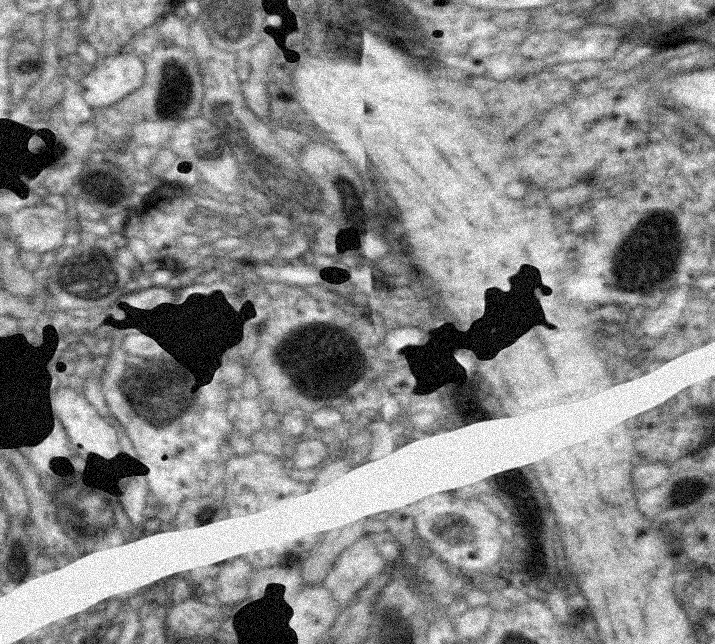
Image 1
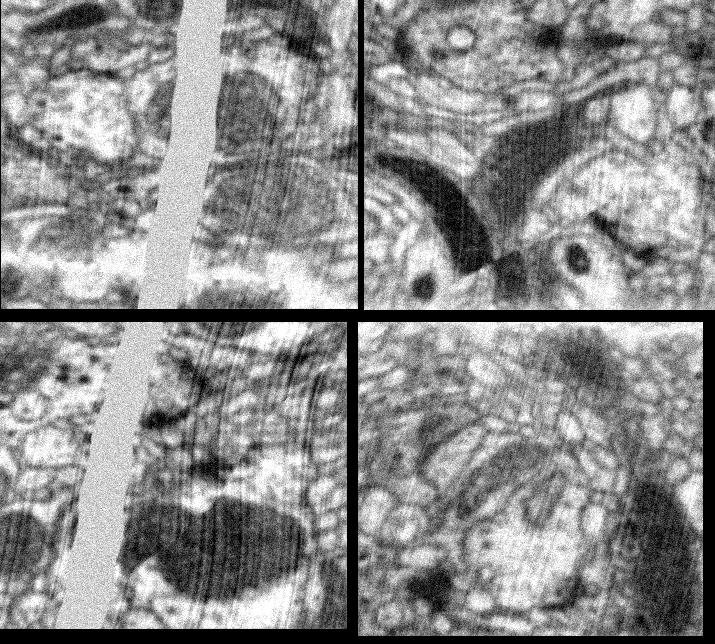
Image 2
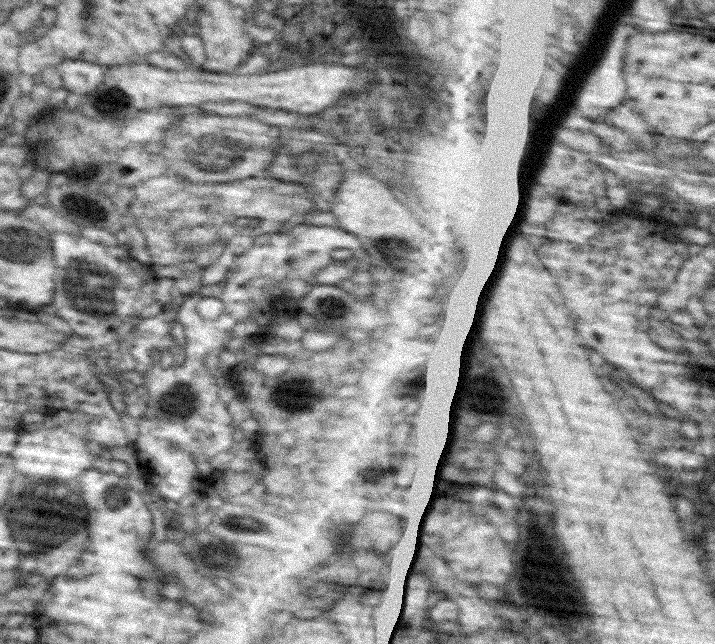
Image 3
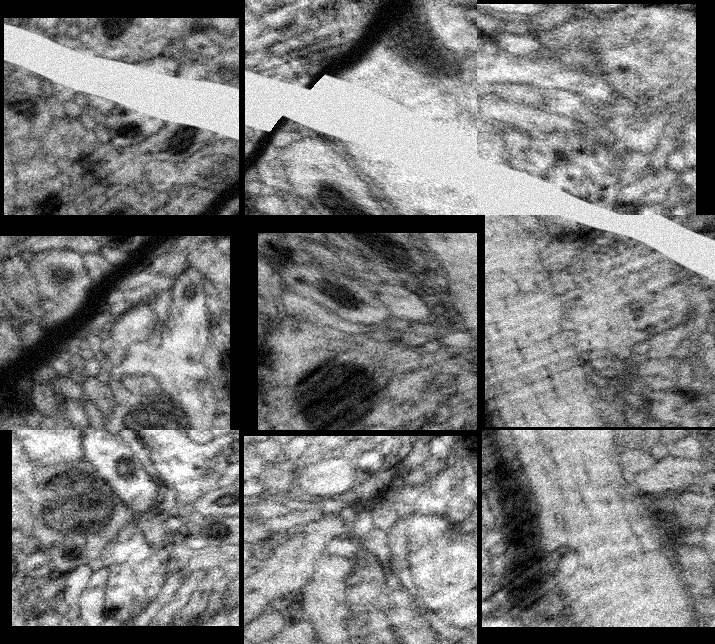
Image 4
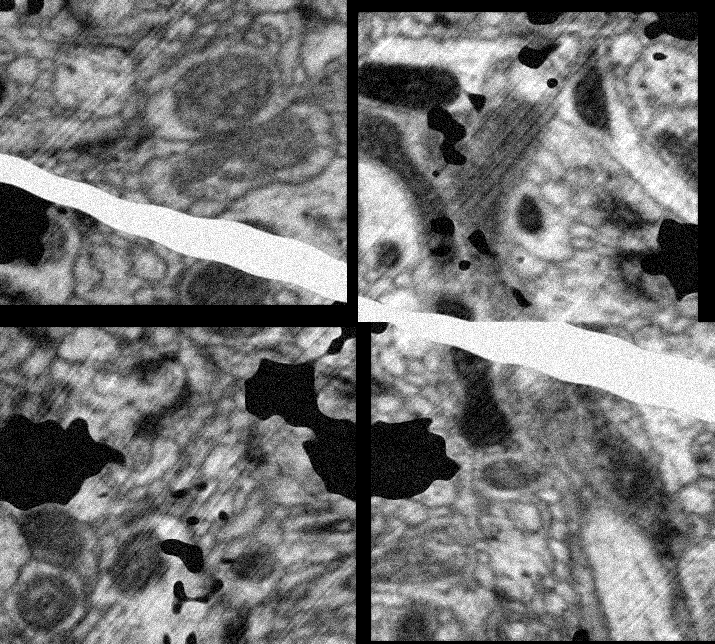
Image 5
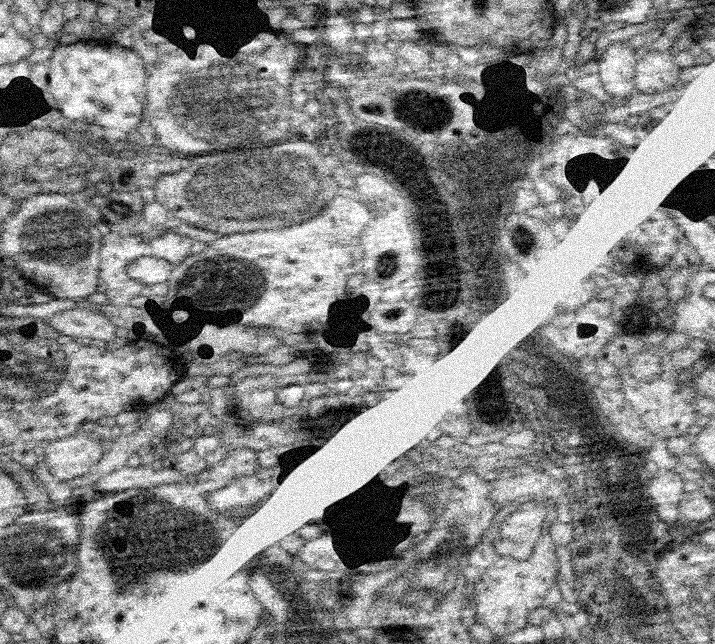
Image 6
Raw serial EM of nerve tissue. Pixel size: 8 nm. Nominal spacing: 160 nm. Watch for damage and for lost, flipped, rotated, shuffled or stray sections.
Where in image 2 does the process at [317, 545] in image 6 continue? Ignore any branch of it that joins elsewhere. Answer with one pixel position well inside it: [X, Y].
[377, 505]

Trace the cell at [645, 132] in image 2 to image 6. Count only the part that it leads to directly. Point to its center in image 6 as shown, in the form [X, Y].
[616, 67]

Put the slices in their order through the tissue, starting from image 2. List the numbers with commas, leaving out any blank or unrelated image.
2, 6, 5, 3, 4, 1

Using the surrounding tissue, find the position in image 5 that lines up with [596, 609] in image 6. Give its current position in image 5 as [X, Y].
[606, 606]

